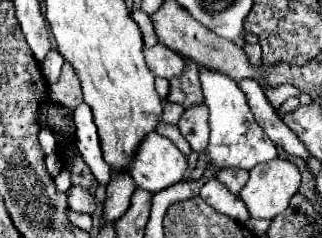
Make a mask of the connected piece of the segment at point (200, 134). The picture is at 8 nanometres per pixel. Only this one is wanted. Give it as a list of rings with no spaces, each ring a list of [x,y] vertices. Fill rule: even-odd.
[[[206,102],[188,108],[182,114],[178,128],[180,128],[182,136],[190,142],[192,150],[204,152],[204,148],[208,144],[208,106],[206,106]]]

